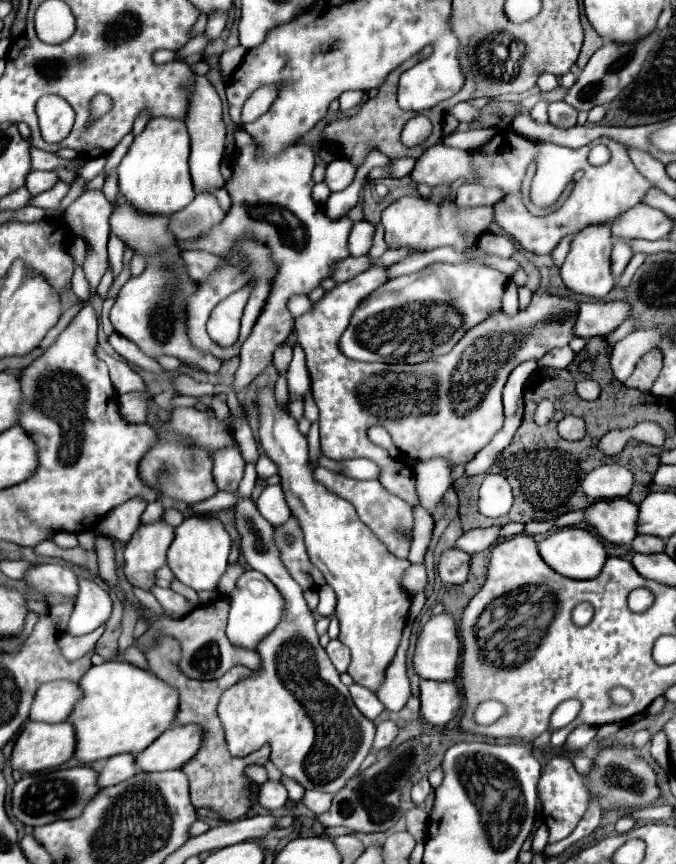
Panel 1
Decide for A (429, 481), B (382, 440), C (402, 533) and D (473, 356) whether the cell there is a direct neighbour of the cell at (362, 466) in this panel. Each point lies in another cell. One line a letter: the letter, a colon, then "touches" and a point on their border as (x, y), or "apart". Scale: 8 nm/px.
A: apart
B: apart
C: touches (357, 478)
D: touches (366, 459)

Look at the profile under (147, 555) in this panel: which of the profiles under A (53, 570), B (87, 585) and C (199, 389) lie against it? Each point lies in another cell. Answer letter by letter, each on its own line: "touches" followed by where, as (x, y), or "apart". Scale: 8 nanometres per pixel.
A: apart
B: apart
C: apart

